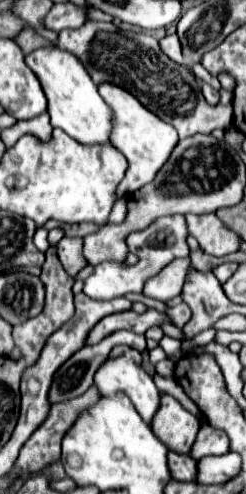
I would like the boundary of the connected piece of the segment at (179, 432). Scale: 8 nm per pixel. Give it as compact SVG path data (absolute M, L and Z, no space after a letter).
M161 395L161 407L151 423L155 435L175 453L191 453L201 421L171 395Z

